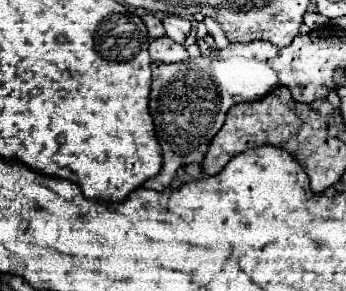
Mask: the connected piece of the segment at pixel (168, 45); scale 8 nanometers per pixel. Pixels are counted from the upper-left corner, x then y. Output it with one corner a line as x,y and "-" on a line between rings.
158,37
150,41
150,57
152,61
162,61
162,63
178,63
188,57
186,47
172,41
170,37

